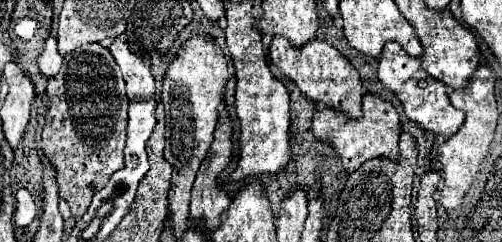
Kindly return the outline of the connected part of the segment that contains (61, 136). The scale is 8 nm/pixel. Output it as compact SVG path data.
M98 43L82 45L64 57L60 71L48 81L50 109L42 131L42 151L56 163L60 195L80 219L110 175L124 165L124 135L128 119L128 97L122 73L114 57Z

